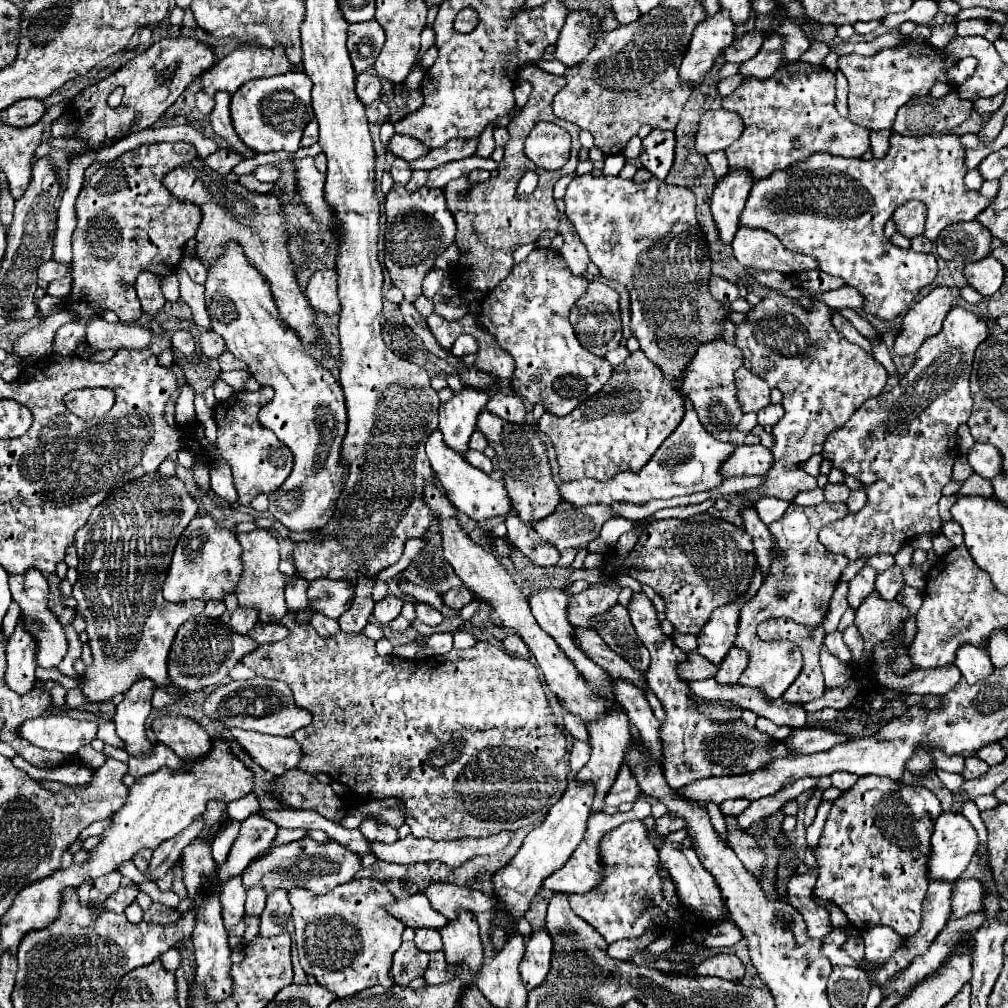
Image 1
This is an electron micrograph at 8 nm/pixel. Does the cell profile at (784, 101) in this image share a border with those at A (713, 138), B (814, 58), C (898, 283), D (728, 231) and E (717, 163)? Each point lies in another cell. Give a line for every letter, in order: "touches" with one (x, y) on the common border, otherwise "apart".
A: touches (742, 125)
B: touches (810, 63)
C: touches (806, 157)
D: touches (746, 170)
E: touches (727, 159)

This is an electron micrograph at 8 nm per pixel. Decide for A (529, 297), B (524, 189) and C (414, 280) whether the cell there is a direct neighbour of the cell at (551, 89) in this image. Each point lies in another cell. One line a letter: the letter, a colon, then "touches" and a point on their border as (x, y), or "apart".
A: touches (568, 266)
B: touches (520, 179)
C: touches (451, 213)

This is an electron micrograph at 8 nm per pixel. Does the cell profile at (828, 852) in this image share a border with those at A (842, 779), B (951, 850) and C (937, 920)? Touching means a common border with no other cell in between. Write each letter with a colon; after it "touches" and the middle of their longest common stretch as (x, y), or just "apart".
A: touches (850, 787)
B: touches (931, 845)
C: touches (921, 914)

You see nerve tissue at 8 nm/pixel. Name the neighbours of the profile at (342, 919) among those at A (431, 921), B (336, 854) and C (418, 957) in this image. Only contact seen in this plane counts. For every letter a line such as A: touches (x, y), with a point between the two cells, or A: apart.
A: touches (395, 915)
B: touches (319, 894)
C: touches (391, 963)

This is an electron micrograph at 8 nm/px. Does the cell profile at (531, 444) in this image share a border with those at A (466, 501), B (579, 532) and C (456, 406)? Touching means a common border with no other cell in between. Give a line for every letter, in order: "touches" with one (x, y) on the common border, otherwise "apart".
A: touches (507, 492)
B: touches (542, 517)
C: touches (478, 417)

